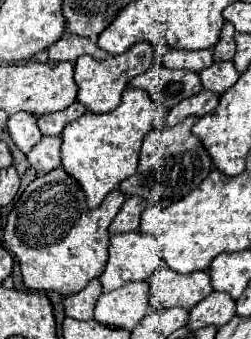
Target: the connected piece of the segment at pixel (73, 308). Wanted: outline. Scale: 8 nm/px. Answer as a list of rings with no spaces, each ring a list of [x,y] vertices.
[[[94,278],[82,292],[70,294],[68,298],[64,298],[66,316],[74,320],[92,320],[94,304],[100,294],[102,294],[102,284],[98,278]]]

